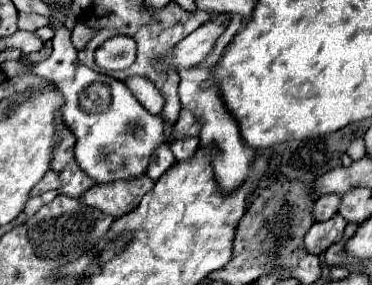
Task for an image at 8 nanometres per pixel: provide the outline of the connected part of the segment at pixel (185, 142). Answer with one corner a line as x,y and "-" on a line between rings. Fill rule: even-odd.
182,138
182,140
176,140
176,142
170,144
170,150
174,152
174,156
178,160
188,160
198,150
198,138

